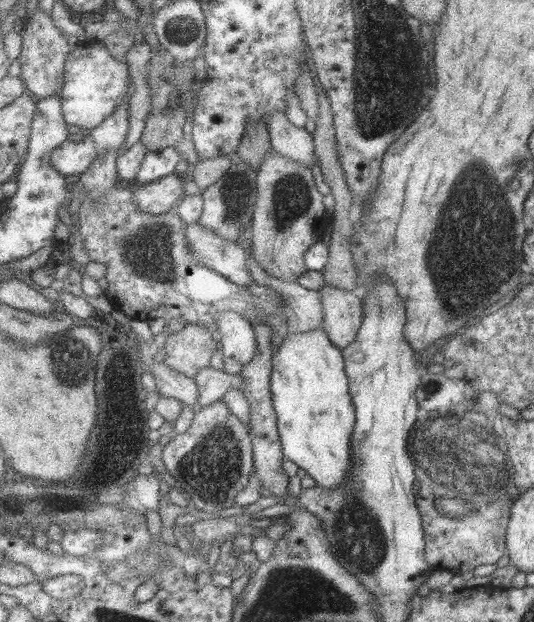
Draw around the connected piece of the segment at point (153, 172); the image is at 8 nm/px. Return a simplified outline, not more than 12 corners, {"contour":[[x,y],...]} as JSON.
{"contour":[[175,147],[151,151],[137,177],[140,184],[177,173],[183,161]]}

